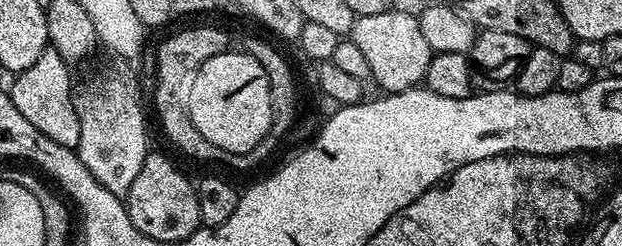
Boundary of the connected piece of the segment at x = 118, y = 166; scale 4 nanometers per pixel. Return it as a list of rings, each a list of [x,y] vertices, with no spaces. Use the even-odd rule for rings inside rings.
[[[108,65],[100,66],[92,72],[74,91],[75,109],[79,117],[79,143],[76,146],[80,162],[87,167],[96,180],[118,198],[127,198],[142,163],[146,163],[150,152],[148,129],[144,126],[144,113],[136,102],[136,93],[128,86],[128,81],[120,73],[115,73]]]

